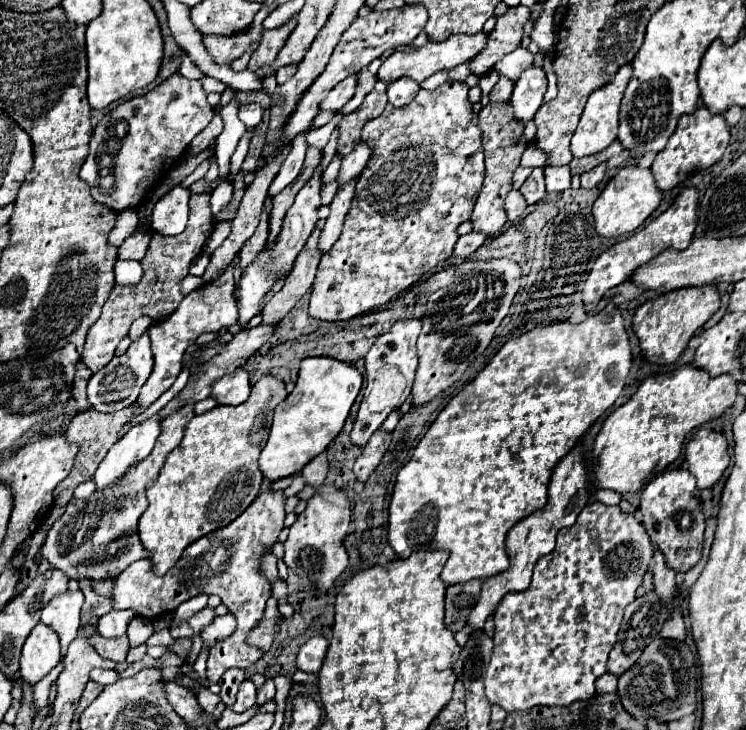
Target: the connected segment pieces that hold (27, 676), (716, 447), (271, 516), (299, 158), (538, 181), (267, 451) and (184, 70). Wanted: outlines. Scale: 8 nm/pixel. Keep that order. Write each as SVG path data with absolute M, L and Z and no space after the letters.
M38 623L22 647L20 677L22 681L36 683L44 675L48 675L58 663L60 663L58 633L52 627Z
M698 429L686 445L686 463L688 463L688 471L696 477L698 489L710 489L722 477L722 473L726 471L726 467L730 463L726 437L712 429Z
M272 489L262 491L252 501L252 505L230 525L216 529L200 537L192 545L188 545L182 557L178 559L178 563L164 577L152 575L148 559L140 559L132 563L128 569L124 569L118 575L118 583L112 595L114 609L132 609L136 615L152 619L152 617L170 615L180 603L188 601L194 595L200 593L218 595L222 599L222 605L226 605L230 613L236 615L238 627L232 637L212 647L206 663L208 665L206 675L210 681L218 683L226 669L250 667L254 661L262 657L262 651L246 645L244 639L246 633L260 621L264 613L264 605L270 597L270 583L258 573L258 559L264 551L268 551L278 541L278 533L284 527L284 517L286 517L284 503L286 503L284 491L272 491Z
M304 133L296 135L294 141L292 141L292 149L290 149L288 157L284 159L284 163L282 163L276 179L274 179L274 181L270 183L270 187L268 187L268 197L274 197L274 195L280 193L286 185L290 185L290 183L294 181L294 177L298 177L306 149L308 149L308 147L306 147Z
M536 167L530 177L524 181L524 185L520 187L520 193L524 195L526 203L532 205L536 201L540 201L546 193L544 193L544 169L542 167Z
M306 357L294 391L274 409L274 421L266 447L260 453L260 471L270 481L298 473L312 457L326 451L330 441L340 433L348 411L362 387L362 375L350 363L332 357Z
M184 53L182 59L180 59L178 71L180 71L184 77L188 77L188 79L200 79L200 77L202 77L202 71L194 65L194 61L192 61L186 53Z

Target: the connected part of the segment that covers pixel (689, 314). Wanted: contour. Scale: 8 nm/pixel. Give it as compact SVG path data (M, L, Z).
M716 285L674 289L640 305L634 315L632 329L640 339L644 357L650 363L658 365L674 363L680 357L680 353L686 349L690 337L718 311L718 307L720 307L720 293Z

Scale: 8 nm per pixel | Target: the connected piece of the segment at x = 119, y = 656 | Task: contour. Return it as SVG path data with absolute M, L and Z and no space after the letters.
M96 635L96 637L92 637L92 645L94 645L94 649L96 649L102 657L112 659L112 661L116 661L116 663L126 661L126 653L128 653L128 649L130 649L126 635L116 637L116 639L104 639L104 637Z

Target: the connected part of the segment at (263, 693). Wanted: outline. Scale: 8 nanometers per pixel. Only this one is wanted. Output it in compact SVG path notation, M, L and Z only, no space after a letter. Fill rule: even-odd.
M266 679L264 685L258 689L258 701L256 705L262 705L270 699L274 699L274 693L276 693L276 687L274 687L274 679Z

